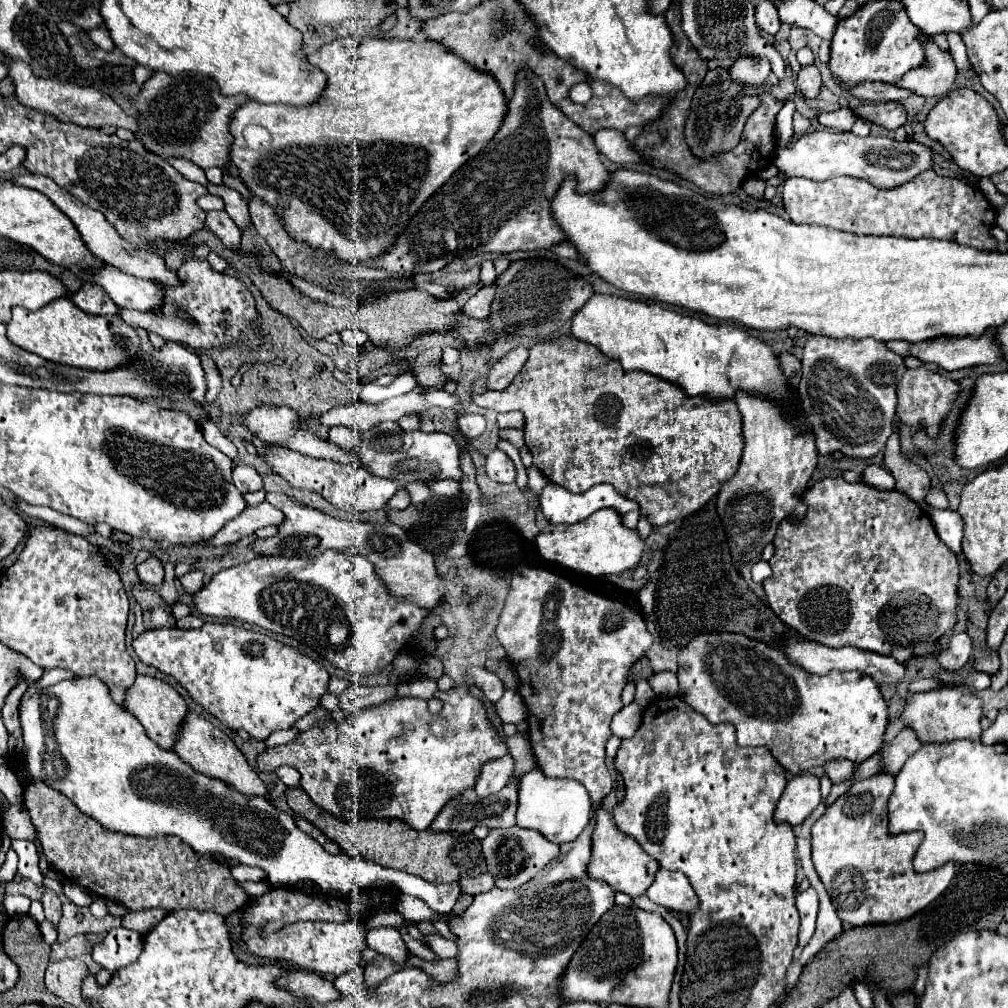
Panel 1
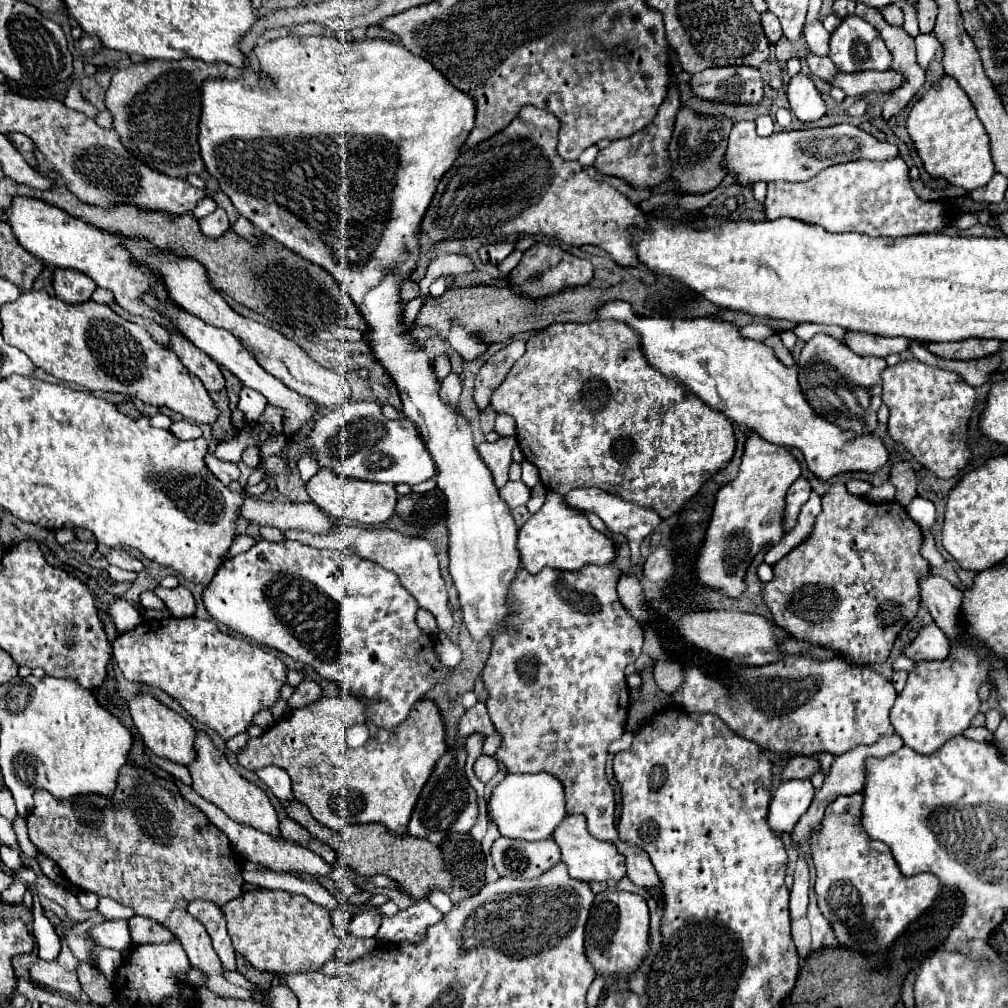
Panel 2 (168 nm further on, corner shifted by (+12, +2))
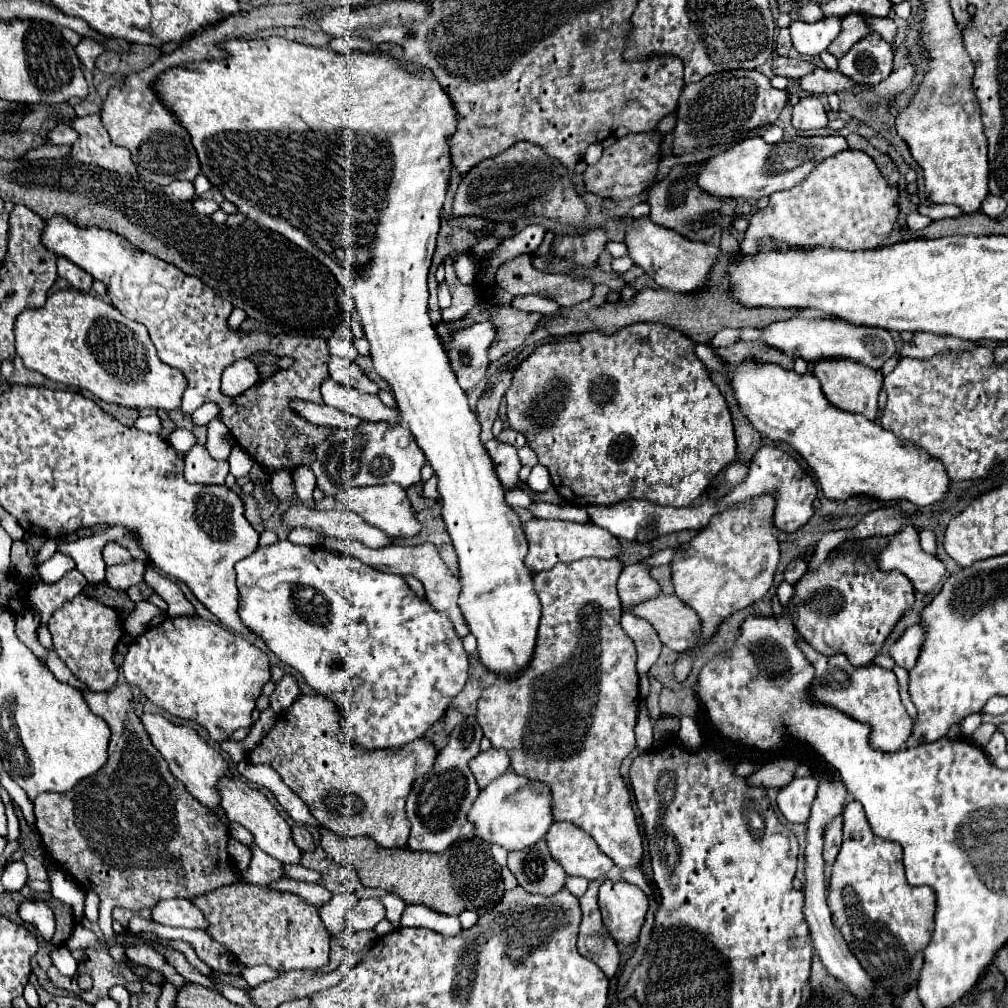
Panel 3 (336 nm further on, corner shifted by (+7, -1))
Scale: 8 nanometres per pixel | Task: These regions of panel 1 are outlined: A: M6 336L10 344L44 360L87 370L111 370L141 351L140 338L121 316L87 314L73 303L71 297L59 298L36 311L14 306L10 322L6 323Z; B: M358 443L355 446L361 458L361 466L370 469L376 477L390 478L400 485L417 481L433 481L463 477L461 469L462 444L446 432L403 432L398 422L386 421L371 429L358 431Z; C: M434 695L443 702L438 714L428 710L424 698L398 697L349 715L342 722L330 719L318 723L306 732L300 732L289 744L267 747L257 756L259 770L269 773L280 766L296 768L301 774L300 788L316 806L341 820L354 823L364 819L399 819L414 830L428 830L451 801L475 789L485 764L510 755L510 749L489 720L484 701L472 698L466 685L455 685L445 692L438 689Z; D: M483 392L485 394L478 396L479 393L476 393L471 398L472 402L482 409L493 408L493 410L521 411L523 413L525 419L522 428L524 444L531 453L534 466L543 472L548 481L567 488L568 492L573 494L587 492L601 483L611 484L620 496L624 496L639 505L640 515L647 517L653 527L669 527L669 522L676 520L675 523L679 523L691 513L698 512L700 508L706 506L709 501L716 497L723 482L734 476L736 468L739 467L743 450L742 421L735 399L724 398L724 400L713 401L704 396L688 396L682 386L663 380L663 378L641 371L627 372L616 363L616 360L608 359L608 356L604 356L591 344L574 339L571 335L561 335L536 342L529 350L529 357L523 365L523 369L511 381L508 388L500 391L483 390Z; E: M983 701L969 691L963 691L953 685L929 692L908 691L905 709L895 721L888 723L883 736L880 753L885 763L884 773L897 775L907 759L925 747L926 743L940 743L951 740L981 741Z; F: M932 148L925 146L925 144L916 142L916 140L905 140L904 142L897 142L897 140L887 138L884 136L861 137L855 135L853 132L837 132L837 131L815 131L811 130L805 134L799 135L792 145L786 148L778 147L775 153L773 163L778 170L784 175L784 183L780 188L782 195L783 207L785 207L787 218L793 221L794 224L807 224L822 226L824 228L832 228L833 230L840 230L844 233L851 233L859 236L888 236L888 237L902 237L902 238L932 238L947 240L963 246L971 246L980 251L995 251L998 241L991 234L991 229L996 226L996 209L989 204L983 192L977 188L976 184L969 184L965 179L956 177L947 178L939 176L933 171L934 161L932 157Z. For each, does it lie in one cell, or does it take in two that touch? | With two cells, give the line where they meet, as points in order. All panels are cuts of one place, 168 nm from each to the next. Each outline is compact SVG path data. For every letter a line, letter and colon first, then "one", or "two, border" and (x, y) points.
A: one
B: one
C: one
D: one
E: two, border (925, 743), (910, 727), (905, 726), (888, 744), (882, 747)
F: two, border (931, 169), (891, 188), (876, 187), (851, 175), (822, 180), (794, 175), (785, 180)

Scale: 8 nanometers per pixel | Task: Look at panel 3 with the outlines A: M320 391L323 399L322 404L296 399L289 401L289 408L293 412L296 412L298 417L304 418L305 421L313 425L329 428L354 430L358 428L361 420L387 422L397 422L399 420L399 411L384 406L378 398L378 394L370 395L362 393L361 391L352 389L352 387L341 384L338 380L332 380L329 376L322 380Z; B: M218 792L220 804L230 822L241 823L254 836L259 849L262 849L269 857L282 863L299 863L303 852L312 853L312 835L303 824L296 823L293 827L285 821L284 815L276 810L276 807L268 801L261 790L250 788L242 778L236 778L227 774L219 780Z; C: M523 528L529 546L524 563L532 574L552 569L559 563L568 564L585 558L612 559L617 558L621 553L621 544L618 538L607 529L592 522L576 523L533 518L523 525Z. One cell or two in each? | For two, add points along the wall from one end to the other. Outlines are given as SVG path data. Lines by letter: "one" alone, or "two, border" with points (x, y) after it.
A: two, border (322, 402), (339, 408), (344, 412), (354, 414), (361, 419)
B: two, border (291, 827), (290, 834), (293, 842), (302, 852)
C: one

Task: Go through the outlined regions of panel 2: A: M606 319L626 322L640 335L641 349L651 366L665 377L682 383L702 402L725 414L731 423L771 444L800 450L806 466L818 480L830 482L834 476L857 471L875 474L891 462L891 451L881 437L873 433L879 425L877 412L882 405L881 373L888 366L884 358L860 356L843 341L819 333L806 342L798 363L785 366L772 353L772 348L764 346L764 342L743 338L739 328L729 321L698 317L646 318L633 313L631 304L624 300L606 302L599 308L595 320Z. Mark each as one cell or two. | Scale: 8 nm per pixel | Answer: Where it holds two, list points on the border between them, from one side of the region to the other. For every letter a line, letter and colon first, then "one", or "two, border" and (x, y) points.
A: two, border (798, 363), (798, 382), (802, 394), (806, 401), (822, 417), (856, 434), (872, 433)

